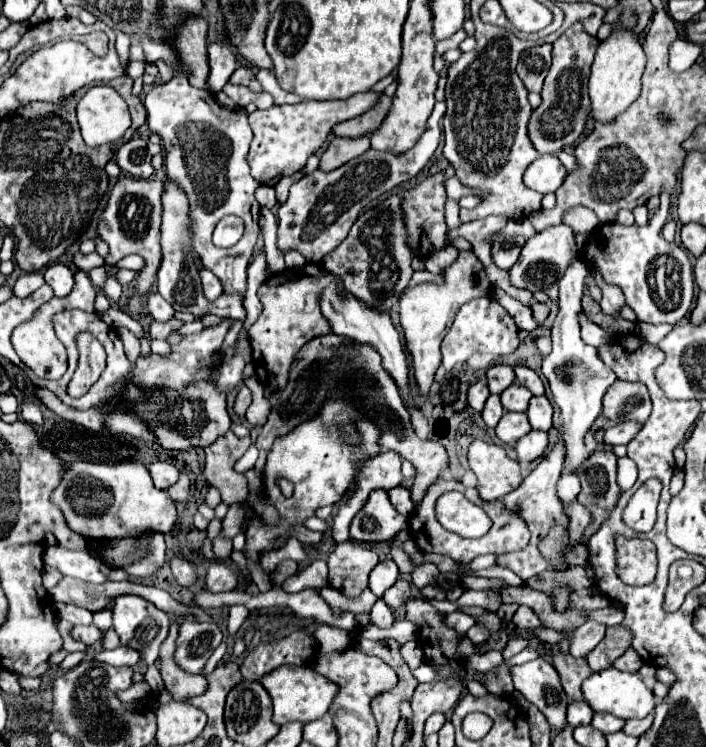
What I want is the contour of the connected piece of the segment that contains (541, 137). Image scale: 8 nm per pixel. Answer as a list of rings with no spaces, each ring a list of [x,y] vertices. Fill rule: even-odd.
[[[570,26],[552,46],[552,66],[544,80],[542,104],[534,108],[528,122],[528,138],[538,146],[540,154],[556,154],[564,146],[574,144],[584,126],[586,116],[590,114],[590,98],[586,96],[586,80],[590,78],[590,64],[598,48],[598,38],[592,38],[584,32],[582,26]],[[554,136],[556,140],[550,140]]]

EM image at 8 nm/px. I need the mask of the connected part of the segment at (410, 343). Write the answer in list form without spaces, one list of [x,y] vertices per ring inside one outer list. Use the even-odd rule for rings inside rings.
[[[460,250],[458,258],[450,266],[446,266],[440,276],[444,280],[442,284],[436,284],[436,282],[418,284],[418,286],[406,288],[400,298],[400,324],[406,336],[406,348],[410,350],[410,356],[412,356],[414,378],[422,394],[426,394],[434,382],[434,372],[440,366],[442,338],[446,336],[446,330],[452,324],[460,306],[466,304],[468,300],[492,294],[494,290],[482,262],[470,250]]]

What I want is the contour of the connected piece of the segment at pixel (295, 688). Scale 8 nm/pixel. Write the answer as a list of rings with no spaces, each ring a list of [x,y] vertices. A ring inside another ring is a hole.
[[[282,666],[276,668],[260,678],[260,684],[266,688],[266,692],[272,698],[274,704],[274,718],[272,722],[282,726],[286,722],[312,722],[322,718],[328,712],[328,706],[338,690],[334,682],[324,678],[322,674],[314,672],[310,666]]]

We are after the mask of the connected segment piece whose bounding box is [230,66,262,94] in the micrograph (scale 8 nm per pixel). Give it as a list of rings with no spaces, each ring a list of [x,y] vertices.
[[[240,66],[240,68],[236,68],[236,72],[230,76],[230,82],[232,84],[242,84],[242,86],[248,86],[252,92],[256,92],[256,94],[260,94],[262,92],[262,86],[258,84],[258,80],[254,78],[254,72],[250,70],[250,68],[246,68],[246,66]]]

